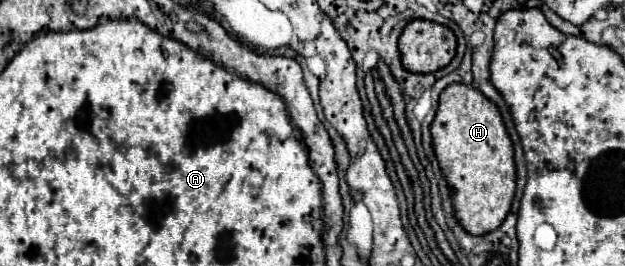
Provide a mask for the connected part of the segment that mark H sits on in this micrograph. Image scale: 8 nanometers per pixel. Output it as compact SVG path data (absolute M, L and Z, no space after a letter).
M452 83L440 95L440 107L436 111L430 131L432 131L434 151L440 161L442 173L450 189L454 189L452 201L454 201L454 209L460 225L472 235L494 231L510 213L510 205L516 191L514 147L512 147L512 139L506 133L506 125L502 121L498 107L488 97L484 97L476 87L464 85L464 83Z

